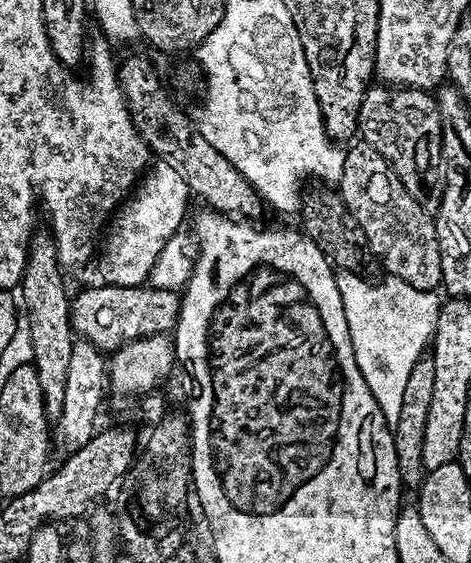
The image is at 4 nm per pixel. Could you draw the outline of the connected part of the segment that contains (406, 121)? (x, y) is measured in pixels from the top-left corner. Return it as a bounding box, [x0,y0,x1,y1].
[357,83,445,214]

